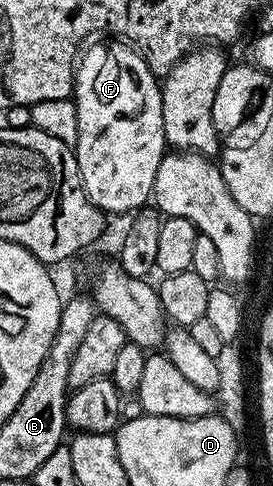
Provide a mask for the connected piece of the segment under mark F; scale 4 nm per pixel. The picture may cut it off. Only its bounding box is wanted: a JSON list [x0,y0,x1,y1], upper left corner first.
[73,40,167,215]

